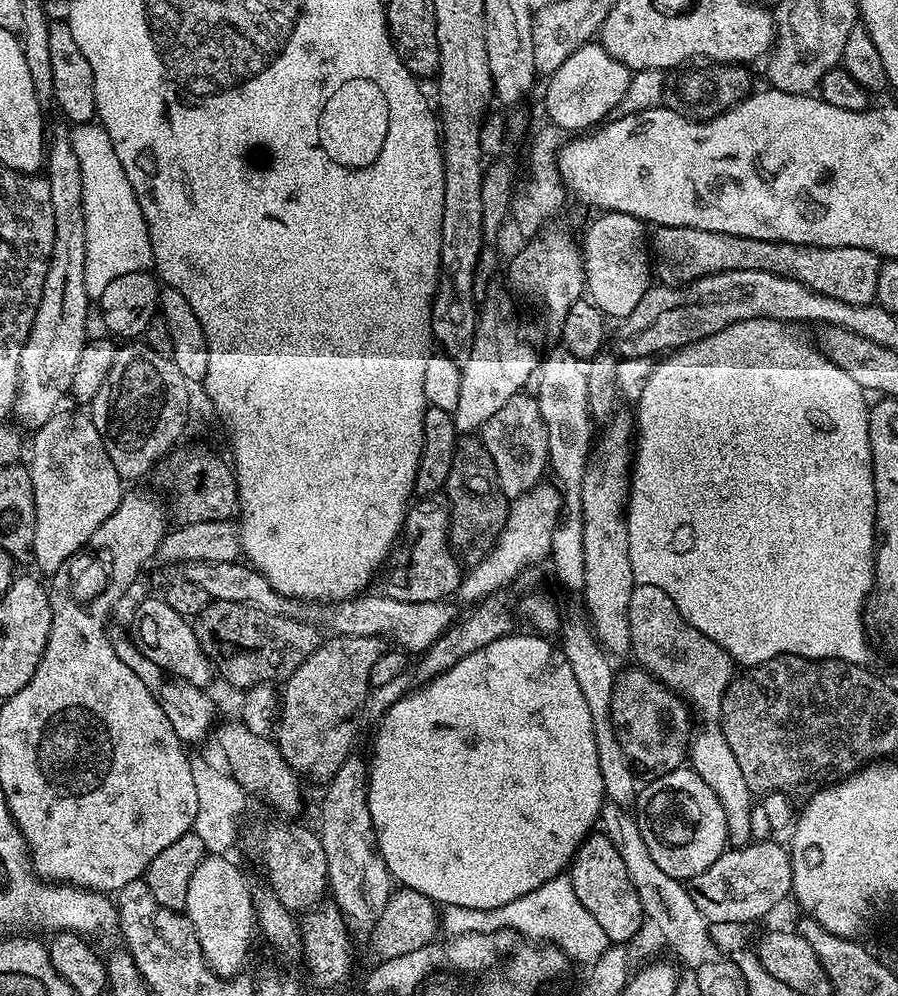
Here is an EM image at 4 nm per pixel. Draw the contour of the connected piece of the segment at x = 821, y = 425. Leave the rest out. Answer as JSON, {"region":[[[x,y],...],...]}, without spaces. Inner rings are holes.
{"region":[[[743,320],[743,321],[742,321],[742,322],[738,322],[738,323],[737,323],[737,324],[728,324],[728,325],[726,325],[726,327],[724,327],[724,328],[723,328],[723,329],[722,329],[722,330],[718,330],[718,334],[714,334],[714,335],[713,335],[713,336],[707,336],[707,337],[706,337],[706,338],[702,338],[702,339],[701,339],[701,340],[699,340],[699,341],[698,341],[698,342],[694,342],[694,343],[693,343],[693,344],[688,344],[688,345],[686,345],[686,347],[685,347],[685,348],[678,348],[678,349],[675,349],[675,352],[674,352],[674,354],[668,354],[668,355],[665,355],[665,356],[664,356],[664,357],[663,357],[663,359],[661,359],[661,360],[660,360],[660,361],[659,361],[659,363],[657,363],[657,364],[656,364],[656,365],[655,365],[655,367],[653,367],[653,370],[652,370],[652,373],[651,373],[651,374],[650,374],[650,378],[649,378],[649,379],[648,379],[648,381],[647,381],[647,382],[646,382],[646,386],[642,386],[642,394],[641,394],[641,395],[640,395],[640,399],[639,399],[639,400],[637,400],[637,401],[635,401],[635,404],[634,404],[634,423],[635,423],[635,425],[636,425],[636,437],[635,437],[635,440],[634,440],[634,463],[633,463],[633,466],[632,466],[632,475],[631,475],[631,477],[630,477],[630,487],[629,487],[629,489],[628,489],[628,507],[627,507],[627,509],[626,509],[626,515],[627,515],[627,517],[628,517],[628,533],[629,533],[629,534],[630,534],[630,566],[629,566],[629,567],[628,567],[628,570],[629,570],[629,572],[632,572],[632,573],[633,573],[633,574],[634,574],[634,578],[635,578],[635,579],[636,579],[636,582],[637,582],[637,584],[644,584],[644,583],[649,583],[649,584],[650,584],[650,586],[660,586],[660,587],[661,587],[661,588],[662,588],[662,590],[666,590],[666,593],[667,593],[667,594],[670,594],[670,598],[672,598],[672,599],[673,599],[673,600],[674,600],[674,605],[676,605],[676,606],[677,606],[677,608],[678,608],[678,610],[679,610],[679,611],[680,611],[680,612],[681,612],[681,617],[682,617],[682,619],[684,619],[684,620],[685,620],[685,621],[686,621],[686,623],[688,623],[688,624],[689,624],[689,625],[690,625],[690,626],[692,626],[692,627],[693,627],[693,628],[694,628],[694,629],[695,629],[695,630],[698,630],[698,631],[701,631],[701,632],[702,632],[702,634],[704,634],[704,635],[705,635],[705,636],[706,636],[706,637],[708,637],[708,638],[710,638],[710,639],[712,639],[712,640],[713,640],[713,641],[714,641],[714,642],[716,642],[716,643],[717,643],[717,644],[718,644],[718,646],[722,646],[722,647],[724,647],[724,648],[725,648],[725,650],[727,650],[727,651],[728,651],[728,652],[729,652],[729,654],[730,654],[730,655],[731,655],[731,656],[732,656],[732,658],[733,658],[733,660],[735,660],[735,663],[736,663],[736,664],[737,664],[737,665],[740,665],[740,666],[751,666],[751,665],[753,665],[753,664],[761,664],[761,663],[762,663],[762,662],[766,662],[766,661],[767,661],[767,660],[769,660],[769,659],[770,659],[770,658],[774,658],[774,657],[775,657],[775,656],[804,656],[804,657],[806,657],[806,658],[807,658],[807,659],[808,659],[808,660],[834,660],[834,644],[828,644],[828,628],[836,628],[836,604],[844,604],[844,596],[852,596],[852,664],[858,664],[858,665],[863,665],[863,664],[864,664],[864,663],[865,663],[865,661],[864,661],[864,659],[866,659],[866,658],[867,658],[867,656],[868,656],[868,643],[870,643],[870,637],[869,637],[869,635],[868,635],[868,633],[867,633],[867,631],[866,631],[866,629],[865,629],[865,626],[864,626],[864,613],[865,613],[865,611],[866,611],[866,601],[867,601],[867,598],[868,598],[868,593],[869,593],[869,592],[871,592],[871,591],[872,591],[872,589],[873,589],[873,587],[874,587],[874,577],[875,577],[875,574],[876,574],[876,557],[875,557],[875,554],[876,554],[876,546],[877,546],[877,543],[878,543],[878,533],[877,533],[877,531],[876,531],[876,495],[875,495],[875,494],[874,494],[874,482],[873,482],[873,481],[872,481],[872,451],[871,451],[871,450],[870,450],[870,430],[869,430],[869,429],[868,429],[868,409],[869,409],[869,407],[870,407],[870,404],[869,404],[869,401],[867,401],[867,402],[866,402],[866,401],[864,401],[864,396],[865,396],[865,397],[866,397],[866,392],[865,392],[865,389],[862,389],[862,388],[860,388],[860,387],[859,387],[859,386],[858,386],[858,382],[854,382],[854,378],[850,378],[850,374],[846,374],[846,370],[842,370],[842,366],[834,366],[834,362],[830,362],[830,361],[829,361],[829,360],[828,360],[828,357],[827,357],[827,356],[825,356],[825,355],[824,355],[824,353],[823,353],[823,352],[821,352],[821,351],[819,351],[819,350],[817,350],[817,349],[816,349],[816,348],[815,348],[815,347],[813,347],[813,345],[812,345],[812,344],[811,344],[811,343],[809,343],[809,344],[810,344],[810,345],[808,345],[808,344],[807,344],[807,342],[806,342],[806,341],[804,341],[804,340],[799,340],[799,338],[798,338],[798,337],[796,337],[796,336],[795,336],[795,334],[794,334],[794,333],[792,333],[792,332],[787,332],[787,330],[786,330],[786,329],[784,329],[784,328],[787,328],[787,327],[785,327],[785,325],[784,325],[784,324],[783,324],[783,323],[781,323],[781,321],[778,321],[778,320]]]}

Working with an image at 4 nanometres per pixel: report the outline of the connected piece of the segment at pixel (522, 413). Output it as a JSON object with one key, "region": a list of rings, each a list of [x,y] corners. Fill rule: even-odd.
{"region":[[[521,394],[504,403],[490,422],[482,429],[482,439],[490,457],[497,467],[497,478],[501,490],[508,498],[526,494],[536,484],[541,483],[548,468],[548,443],[546,442],[546,422],[542,422],[542,410],[535,395]]]}

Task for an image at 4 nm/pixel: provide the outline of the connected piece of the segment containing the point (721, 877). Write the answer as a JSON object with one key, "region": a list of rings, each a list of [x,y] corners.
{"region":[[[769,838],[759,842],[751,842],[743,848],[729,847],[719,858],[712,863],[702,874],[693,880],[687,881],[686,887],[694,898],[694,906],[702,910],[708,919],[709,925],[716,924],[744,924],[747,920],[760,920],[775,904],[789,899],[792,890],[792,857],[789,849],[775,844],[775,839]]]}

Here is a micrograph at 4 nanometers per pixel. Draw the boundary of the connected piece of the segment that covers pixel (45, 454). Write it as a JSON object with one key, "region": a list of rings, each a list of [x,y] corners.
{"region":[[[61,409],[51,416],[50,420],[35,431],[32,444],[30,442],[30,462],[28,469],[31,474],[35,494],[35,532],[32,558],[37,566],[51,574],[61,568],[62,562],[79,552],[93,536],[98,528],[118,508],[124,497],[123,481],[117,474],[117,468],[110,461],[106,448],[102,445],[101,435],[89,413],[74,412]]]}

